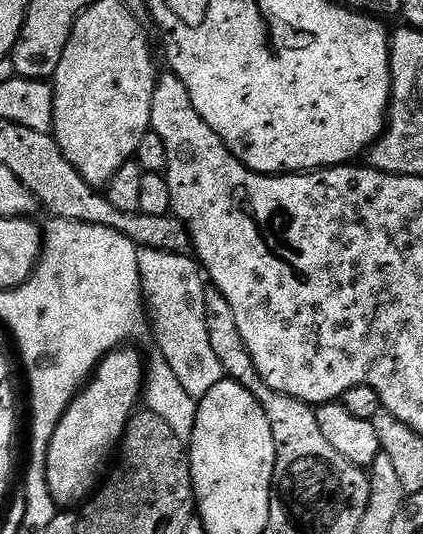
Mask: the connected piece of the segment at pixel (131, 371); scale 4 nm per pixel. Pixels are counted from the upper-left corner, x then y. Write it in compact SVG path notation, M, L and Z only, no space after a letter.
M120 347L113 353L108 353L102 361L99 362L99 366L95 369L95 372L91 374L86 385L83 386L81 392L72 401L71 406L65 411L65 415L59 421L58 427L53 431L53 439L49 443L47 448L47 482L49 483L49 491L51 492L51 498L55 501L56 506L59 507L75 507L80 503L88 500L96 492L97 486L100 484L101 478L104 476L105 470L108 468L107 460L112 460L113 454L116 452L117 446L122 442L124 433L127 432L127 422L131 420L133 414L136 412L137 406L140 404L141 398L145 393L145 357L138 353L137 350L131 349L135 347Z

